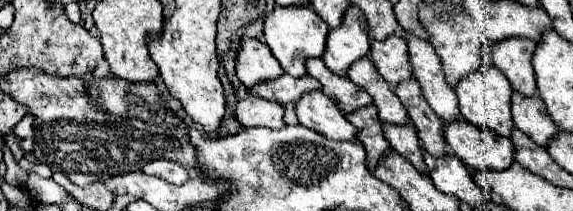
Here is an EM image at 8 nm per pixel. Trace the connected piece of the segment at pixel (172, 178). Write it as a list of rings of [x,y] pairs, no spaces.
[[[148,162],[144,164],[142,172],[150,176],[158,176],[170,184],[184,184],[190,178],[188,170],[176,162]]]

